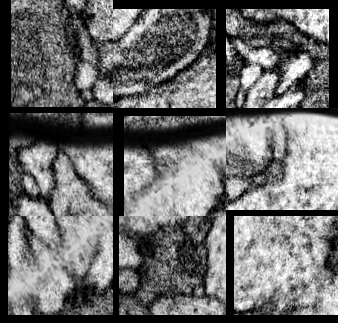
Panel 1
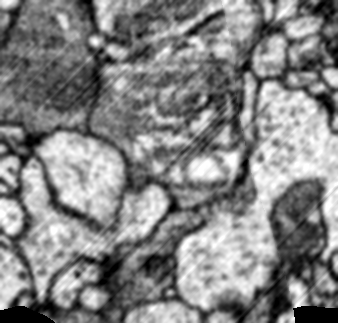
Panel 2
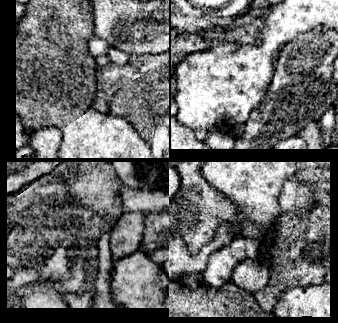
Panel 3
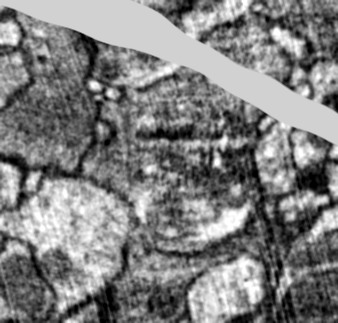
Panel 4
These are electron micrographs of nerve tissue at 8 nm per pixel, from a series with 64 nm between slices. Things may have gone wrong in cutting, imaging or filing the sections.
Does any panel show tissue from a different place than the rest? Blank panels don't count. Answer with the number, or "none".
none

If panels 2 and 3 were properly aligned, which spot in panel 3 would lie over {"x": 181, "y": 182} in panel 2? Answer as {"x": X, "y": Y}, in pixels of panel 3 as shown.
{"x": 184, "y": 0}

